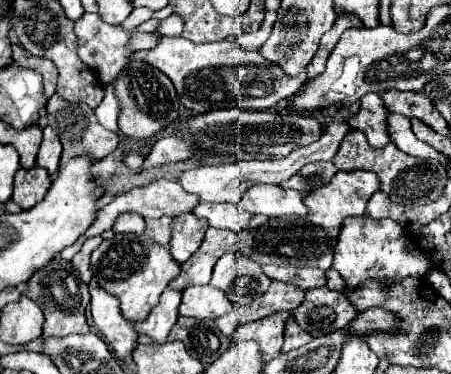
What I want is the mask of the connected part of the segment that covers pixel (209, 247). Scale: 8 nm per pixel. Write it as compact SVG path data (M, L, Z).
M208 229L206 237L200 245L200 249L186 261L180 265L180 275L176 279L170 281L170 287L174 289L186 289L190 285L206 285L212 277L212 269L216 265L216 261L226 253L226 251L234 251L234 243L228 241L230 239L230 231L216 231L216 229Z

